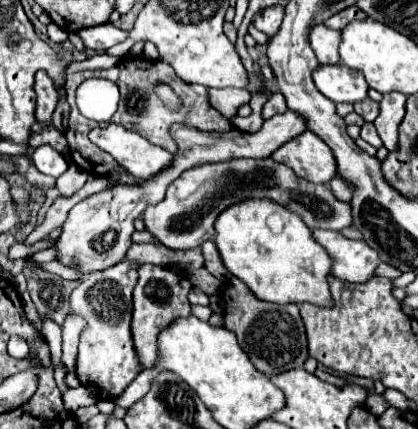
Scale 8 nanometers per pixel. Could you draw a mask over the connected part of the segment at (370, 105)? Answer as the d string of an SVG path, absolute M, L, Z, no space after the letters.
M367 97L359 105L355 105L355 113L359 113L365 121L375 121L375 117L379 115L379 103Z

